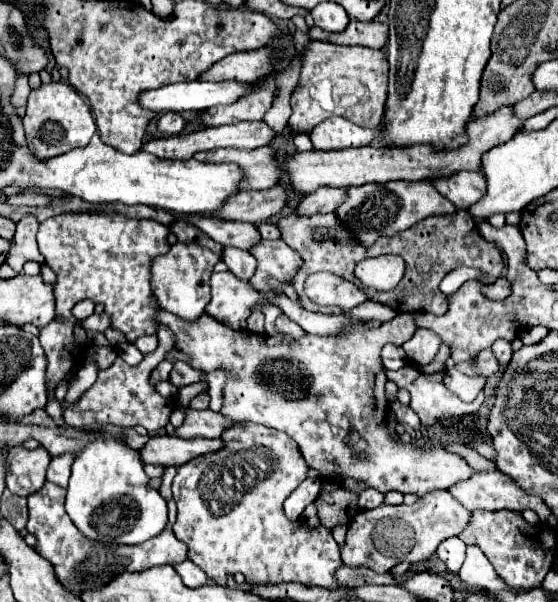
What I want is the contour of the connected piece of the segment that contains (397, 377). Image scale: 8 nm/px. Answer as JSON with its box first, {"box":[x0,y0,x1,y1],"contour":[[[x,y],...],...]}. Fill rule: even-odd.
{"box":[386,344,484,426],"contour":[[[442,344],[440,350],[438,350],[438,354],[436,354],[436,358],[434,358],[430,364],[426,364],[426,368],[420,368],[420,366],[416,366],[414,362],[406,362],[406,366],[402,366],[402,368],[396,370],[396,372],[388,372],[388,370],[386,370],[388,380],[392,380],[398,388],[404,388],[404,390],[410,392],[412,402],[414,402],[414,408],[412,408],[412,410],[418,414],[423,426],[434,426],[434,424],[442,424],[446,419],[452,420],[452,418],[464,417],[466,414],[474,414],[474,412],[482,406],[482,402],[484,402],[484,394],[482,394],[482,392],[480,392],[480,398],[476,398],[474,402],[466,404],[466,402],[462,402],[458,396],[454,396],[452,392],[448,392],[448,390],[444,388],[442,378],[444,378],[444,374],[446,374],[444,362],[446,362],[448,356],[450,356],[450,350],[448,350],[446,344]]]}

